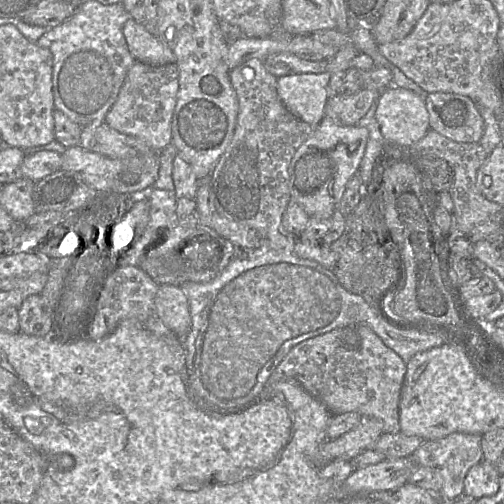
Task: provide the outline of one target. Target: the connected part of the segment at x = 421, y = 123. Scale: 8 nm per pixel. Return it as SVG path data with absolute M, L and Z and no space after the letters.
M396 86L382 91L375 117L385 143L412 148L430 129L425 98Z

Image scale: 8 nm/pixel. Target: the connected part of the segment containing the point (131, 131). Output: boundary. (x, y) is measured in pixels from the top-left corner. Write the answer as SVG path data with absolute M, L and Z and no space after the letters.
M136 61L127 72L104 122L117 132L140 139L153 150L160 151L172 142L171 123L178 90L179 71L175 63L151 66Z

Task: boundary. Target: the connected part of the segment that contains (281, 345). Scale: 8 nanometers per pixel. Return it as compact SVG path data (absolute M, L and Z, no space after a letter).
M237 249L237 255L231 260L228 266L209 282L185 282L180 285L181 290L187 297L189 311L191 315L191 329L188 334L181 339L186 353L187 384L191 396L195 403L205 410L223 410L235 412L242 410L256 401L259 395L267 386L268 379L275 368L280 364L288 352L298 343L309 338L330 332L336 328L345 327L350 324L365 324L381 338L383 343L396 352L405 363L415 354L427 351L431 348L447 343L446 336L441 333L424 332L413 329L399 329L386 322L375 307L369 305L361 296L347 291L338 281L333 270L324 268L319 263L302 259L295 253L277 252L273 249L256 249L253 251L243 251Z

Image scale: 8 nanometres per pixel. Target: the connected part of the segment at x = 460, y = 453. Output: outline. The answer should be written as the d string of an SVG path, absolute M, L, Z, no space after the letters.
M454 432L438 440L424 441L410 456L411 460L422 467L437 471L443 479L443 485L437 493L440 501L453 501L461 498L464 478L468 470L483 460L481 450L482 435Z

